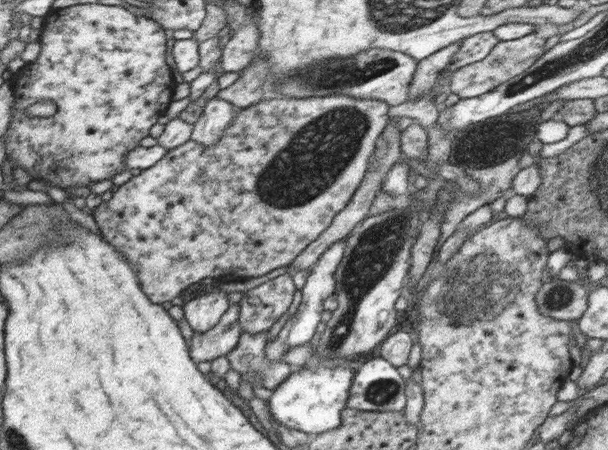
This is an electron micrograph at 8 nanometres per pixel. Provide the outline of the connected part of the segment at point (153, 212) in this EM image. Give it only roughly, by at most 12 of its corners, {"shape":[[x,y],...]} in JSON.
{"shape":[[269,95],[91,210],[153,304],[290,266],[381,100]]}

